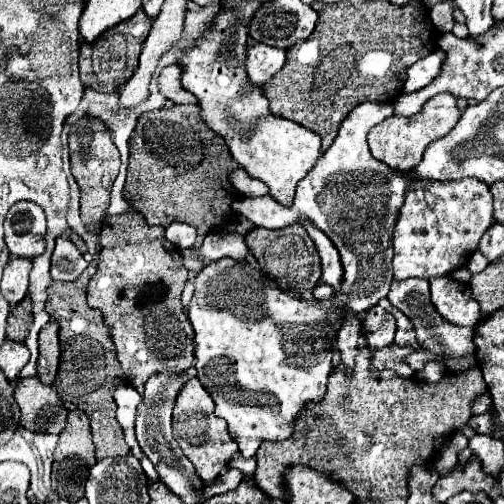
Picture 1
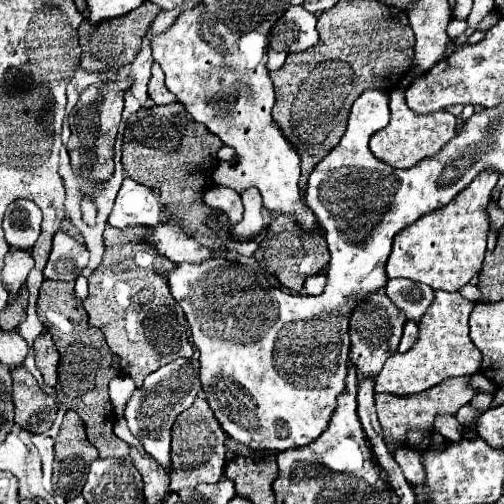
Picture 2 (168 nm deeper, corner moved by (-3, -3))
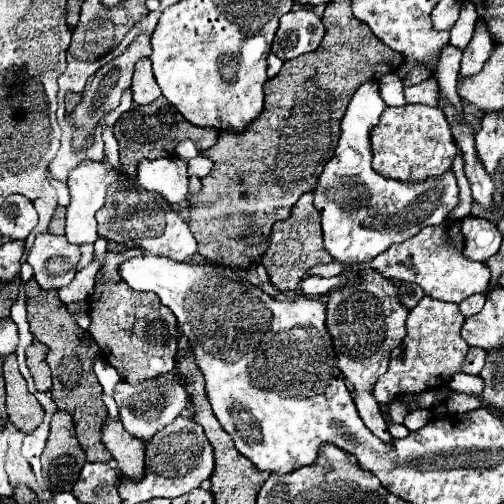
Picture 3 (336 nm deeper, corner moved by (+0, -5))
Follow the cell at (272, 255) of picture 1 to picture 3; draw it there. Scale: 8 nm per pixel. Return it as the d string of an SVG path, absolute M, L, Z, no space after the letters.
M303 194L297 204L291 210L291 216L287 220L279 220L273 224L271 238L267 244L267 250L261 258L261 264L265 266L271 282L281 292L295 292L299 288L299 282L309 274L309 270L317 264L329 264L333 262L331 256L323 248L323 234L321 234L321 216L313 206L313 194Z

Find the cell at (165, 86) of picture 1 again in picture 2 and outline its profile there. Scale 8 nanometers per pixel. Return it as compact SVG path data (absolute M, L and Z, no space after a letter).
M156 62L152 64L152 76L150 76L150 82L148 82L148 96L156 104L172 104L172 102L176 102L174 94L170 94L170 90L166 90L164 72L160 70L160 66Z

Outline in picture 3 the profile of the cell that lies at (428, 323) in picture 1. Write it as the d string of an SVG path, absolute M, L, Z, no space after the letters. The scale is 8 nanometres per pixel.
M403 282L399 288L399 302L407 308L407 310L413 310L417 306L417 302L425 296L423 290L417 286L417 284L409 284L409 282Z

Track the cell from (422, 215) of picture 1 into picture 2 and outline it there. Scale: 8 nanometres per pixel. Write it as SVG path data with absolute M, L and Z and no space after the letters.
M482 170L482 174L478 174L448 206L438 208L404 228L394 238L394 250L386 262L388 278L410 278L428 284L432 290L458 292L472 280L472 276L480 274L486 254L486 234L490 228L486 206L492 198L498 176L496 170Z

